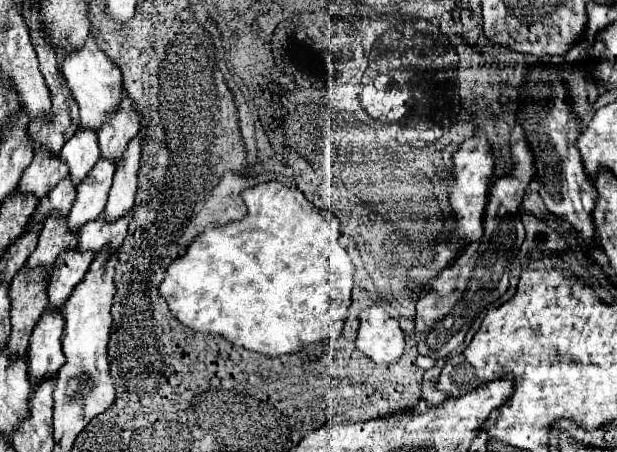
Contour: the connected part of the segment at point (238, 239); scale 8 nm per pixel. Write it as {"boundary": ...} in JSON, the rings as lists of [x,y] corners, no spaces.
{"boundary":[[[261,183],[263,193],[257,195],[257,205],[247,207],[247,217],[241,219],[239,223],[229,223],[223,227],[207,227],[189,247],[183,257],[179,257],[175,263],[167,267],[167,275],[163,283],[159,285],[161,297],[167,301],[169,311],[187,327],[199,333],[215,333],[225,337],[227,341],[245,347],[255,353],[263,353],[267,357],[277,357],[277,355],[287,355],[287,353],[297,353],[301,347],[307,347],[311,343],[321,343],[325,339],[337,339],[343,333],[343,325],[347,319],[347,309],[351,305],[351,287],[353,287],[353,265],[349,261],[347,251],[339,245],[341,237],[341,223],[339,219],[327,211],[327,209],[317,209],[313,203],[309,203],[303,193],[297,187],[285,187],[281,183]]]}

